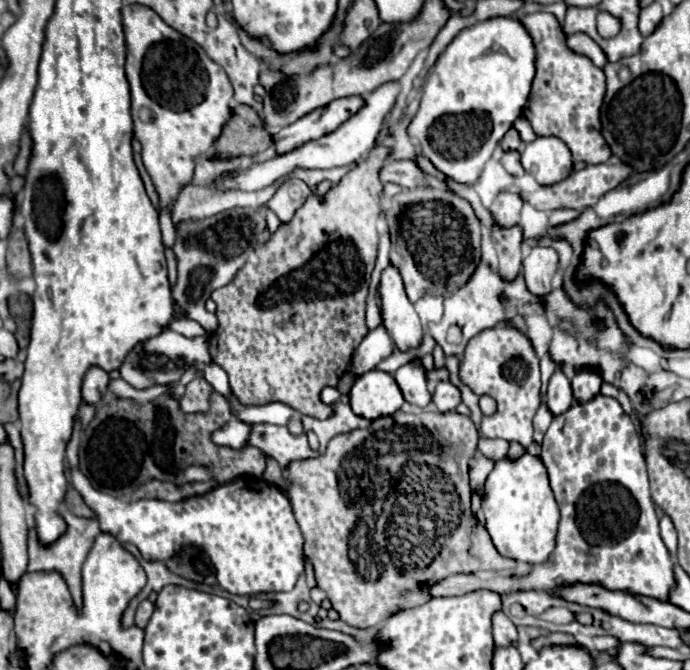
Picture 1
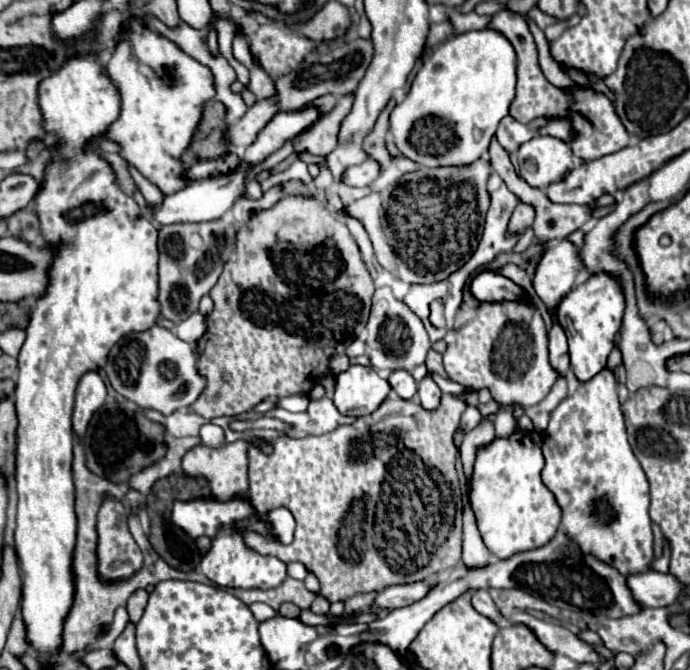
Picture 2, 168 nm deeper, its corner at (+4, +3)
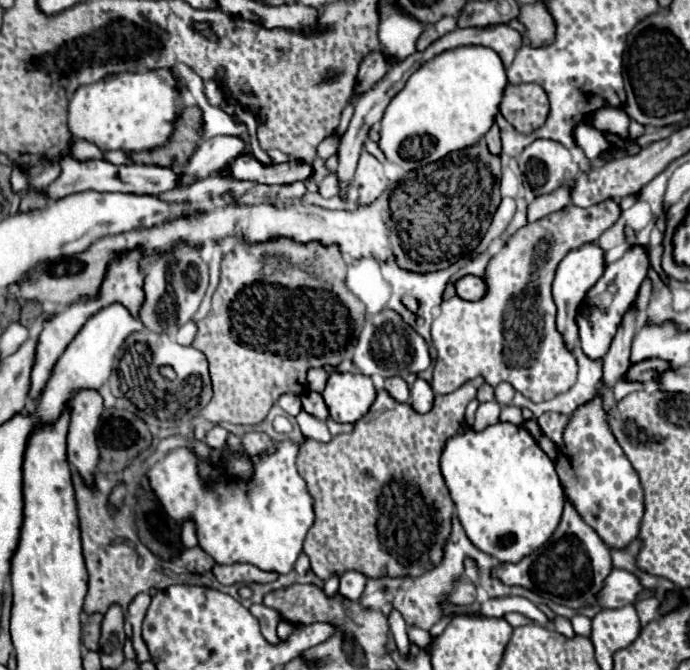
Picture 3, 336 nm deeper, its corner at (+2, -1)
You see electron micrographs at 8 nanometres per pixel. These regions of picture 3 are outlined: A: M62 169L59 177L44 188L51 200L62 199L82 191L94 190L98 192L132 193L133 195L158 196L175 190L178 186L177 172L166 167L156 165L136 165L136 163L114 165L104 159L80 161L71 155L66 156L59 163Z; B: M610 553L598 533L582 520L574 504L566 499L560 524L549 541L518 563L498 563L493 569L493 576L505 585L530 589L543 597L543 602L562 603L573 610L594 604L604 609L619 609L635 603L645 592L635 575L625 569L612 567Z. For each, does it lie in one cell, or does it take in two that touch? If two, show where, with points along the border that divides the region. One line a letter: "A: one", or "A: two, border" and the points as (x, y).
A: one
B: two, border (613, 568), (604, 579), (600, 590), (594, 596), (596, 603)

